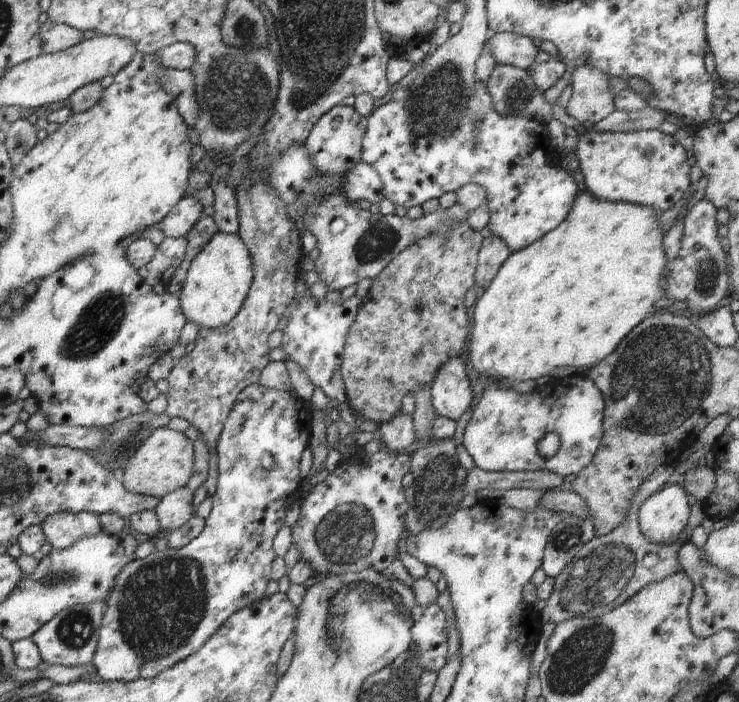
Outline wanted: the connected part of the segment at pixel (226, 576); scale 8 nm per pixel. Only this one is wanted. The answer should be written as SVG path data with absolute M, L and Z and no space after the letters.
M258 384L247 386L237 396L234 406L224 421L219 439L217 440L218 453L218 481L215 494L210 497L212 500L212 509L205 520L202 532L192 539L186 546L179 549L168 547L164 552L153 552L150 556L143 559L134 559L129 562L122 572L117 576L117 583L111 590L104 610L104 616L99 628L99 641L95 650L92 664L95 666L95 672L101 676L103 681L133 681L138 679L151 679L160 674L168 667L174 666L177 662L188 658L194 654L203 644L224 624L224 621L243 606L251 605L251 602L260 600L265 595L266 585L271 580L271 568L275 559L273 549L273 540L278 531L285 525L286 514L290 506L295 501L300 501L302 496L302 482L300 477L300 457L302 451L306 450L310 440L312 409L309 401L301 399L292 391L282 389L269 389Z

